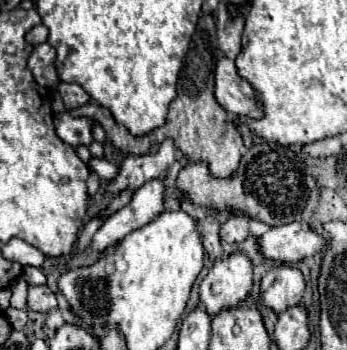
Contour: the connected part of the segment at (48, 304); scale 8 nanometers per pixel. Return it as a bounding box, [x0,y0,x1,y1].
[28,285,58,313]

